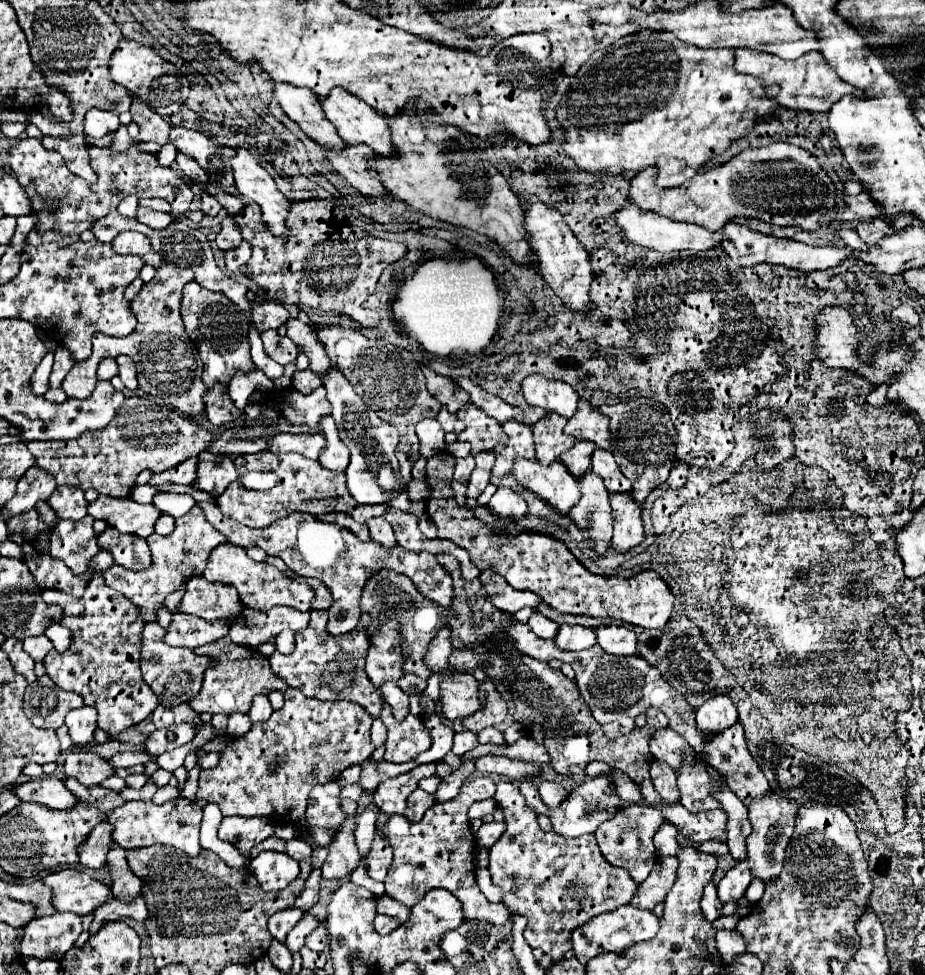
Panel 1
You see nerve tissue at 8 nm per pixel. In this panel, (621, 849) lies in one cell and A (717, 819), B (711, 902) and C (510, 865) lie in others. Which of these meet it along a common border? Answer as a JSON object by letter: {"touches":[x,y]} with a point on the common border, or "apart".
{"A":{"touches":[662,814]},"B":"apart","C":{"touches":[610,863]}}

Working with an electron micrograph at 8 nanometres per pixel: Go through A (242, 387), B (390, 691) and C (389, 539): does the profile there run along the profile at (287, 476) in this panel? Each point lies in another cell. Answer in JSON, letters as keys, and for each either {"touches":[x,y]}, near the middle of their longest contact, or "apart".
{"A":"apart","B":"apart","C":{"touches":[381,517]}}

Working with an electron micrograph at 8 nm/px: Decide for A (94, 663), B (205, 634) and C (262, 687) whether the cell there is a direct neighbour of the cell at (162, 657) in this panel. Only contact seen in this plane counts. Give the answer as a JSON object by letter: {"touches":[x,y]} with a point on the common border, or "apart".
{"A":{"touches":[140,669]},"B":{"touches":[175,646]},"C":{"touches":[203,672]}}

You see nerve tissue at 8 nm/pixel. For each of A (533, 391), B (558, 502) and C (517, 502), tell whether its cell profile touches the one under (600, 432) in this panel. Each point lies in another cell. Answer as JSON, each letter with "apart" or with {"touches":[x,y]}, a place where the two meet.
{"A":{"touches":[576,408]},"B":"apart","C":"apart"}

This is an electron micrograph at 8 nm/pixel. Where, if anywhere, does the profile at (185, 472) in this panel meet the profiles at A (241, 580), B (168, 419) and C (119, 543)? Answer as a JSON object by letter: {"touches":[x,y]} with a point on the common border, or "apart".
{"A":"apart","B":{"touches":[176,464]},"C":"apart"}

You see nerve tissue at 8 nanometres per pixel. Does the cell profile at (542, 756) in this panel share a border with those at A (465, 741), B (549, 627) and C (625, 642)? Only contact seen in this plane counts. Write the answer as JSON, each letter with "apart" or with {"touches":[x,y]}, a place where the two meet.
{"A":{"touches":[469,750]},"B":"apart","C":"apart"}

